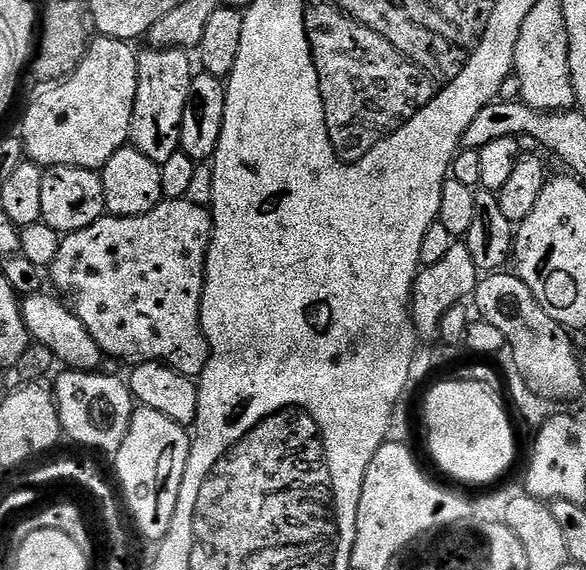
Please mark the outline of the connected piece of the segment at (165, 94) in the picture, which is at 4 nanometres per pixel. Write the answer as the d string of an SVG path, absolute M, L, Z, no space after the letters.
M148 46L145 49L138 56L138 94L134 98L134 114L130 122L130 144L154 163L162 165L180 151L182 114L186 114L186 102L190 98L194 60L182 48Z

